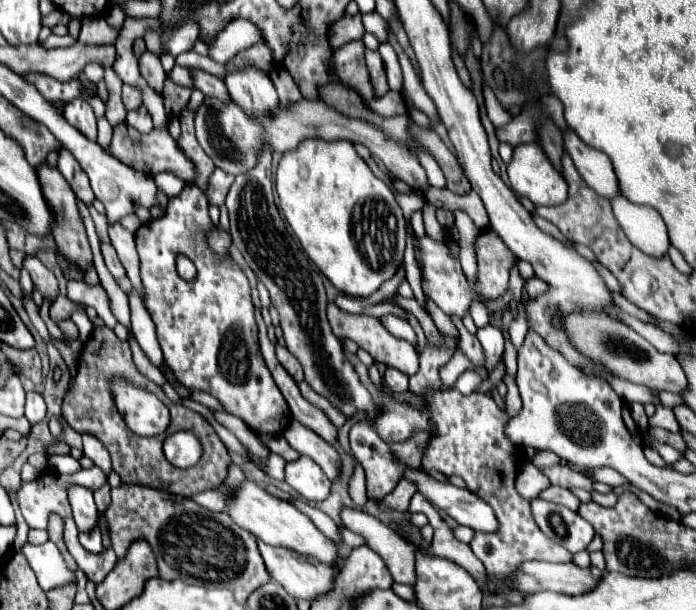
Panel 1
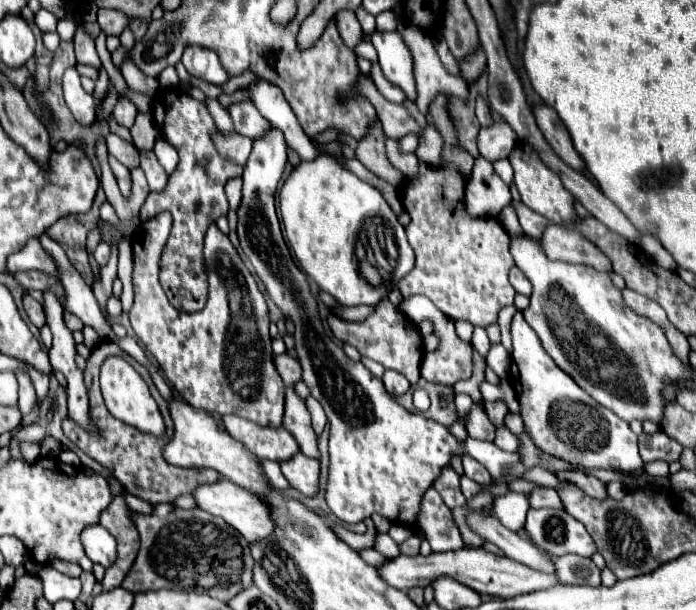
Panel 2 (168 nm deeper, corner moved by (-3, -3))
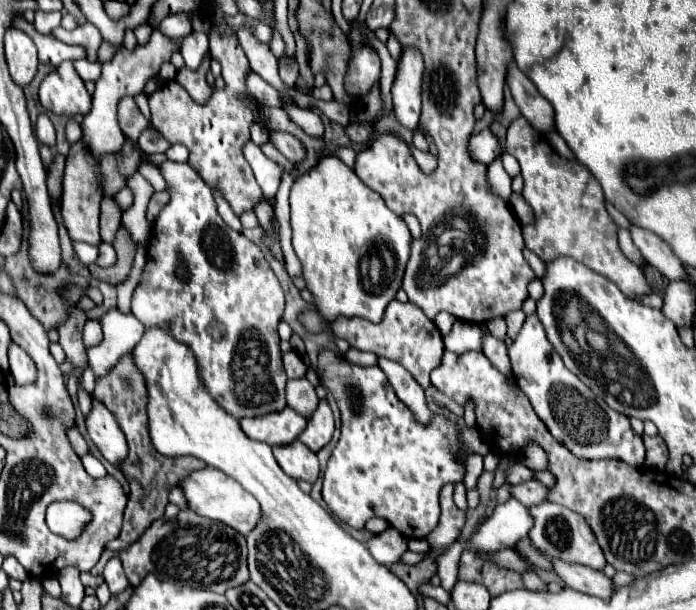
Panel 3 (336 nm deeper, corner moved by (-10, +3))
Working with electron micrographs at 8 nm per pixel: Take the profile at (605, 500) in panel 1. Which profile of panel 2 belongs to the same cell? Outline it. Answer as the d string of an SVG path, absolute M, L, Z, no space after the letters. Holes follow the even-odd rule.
M531 468L521 478L527 480L527 482L533 482L537 486L551 486L551 488L555 488L561 482L561 480L555 478L555 474L547 472L547 470L541 470L541 468Z

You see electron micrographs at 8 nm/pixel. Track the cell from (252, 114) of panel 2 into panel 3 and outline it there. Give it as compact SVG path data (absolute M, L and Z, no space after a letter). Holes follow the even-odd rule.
M270 132L270 142L294 164L300 162L304 158L304 146L300 140L296 140L292 134L288 132Z

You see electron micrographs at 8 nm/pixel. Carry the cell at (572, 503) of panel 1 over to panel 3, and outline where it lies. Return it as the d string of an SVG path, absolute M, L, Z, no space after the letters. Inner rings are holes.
M528 480L528 482L522 482L518 486L512 486L512 496L518 498L522 504L526 506L536 506L540 502L544 502L548 498L548 486L544 486L542 482L538 480Z

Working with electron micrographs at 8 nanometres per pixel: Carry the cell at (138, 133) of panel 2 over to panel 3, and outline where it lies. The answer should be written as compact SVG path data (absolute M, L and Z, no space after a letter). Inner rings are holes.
M144 132L138 138L138 144L144 152L166 152L170 146L160 134L154 134L154 132Z

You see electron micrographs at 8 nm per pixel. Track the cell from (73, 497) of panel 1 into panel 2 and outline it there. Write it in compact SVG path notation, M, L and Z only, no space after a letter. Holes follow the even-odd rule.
M95 524L93 528L85 528L81 540L93 564L101 564L103 568L109 568L115 564L117 544L115 544L115 538L103 526Z

